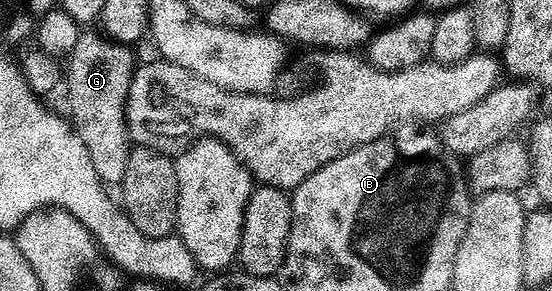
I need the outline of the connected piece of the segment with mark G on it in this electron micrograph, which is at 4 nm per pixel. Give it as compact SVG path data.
M89 30L79 38L79 46L67 60L68 119L95 166L95 174L106 186L124 185L131 163L126 108L135 67L133 68L133 56L129 52L132 51L114 46L104 35L96 36L93 30Z

